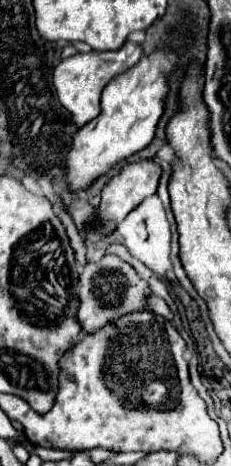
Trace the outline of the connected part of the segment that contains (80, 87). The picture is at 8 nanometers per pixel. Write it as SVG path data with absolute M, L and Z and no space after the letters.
M127 41L117 51L89 51L89 53L77 53L69 59L63 59L55 71L53 71L53 87L57 91L57 97L61 105L73 115L73 123L77 127L83 127L91 119L95 119L101 111L101 91L103 87L117 75L127 69L131 69L143 55L141 43Z

